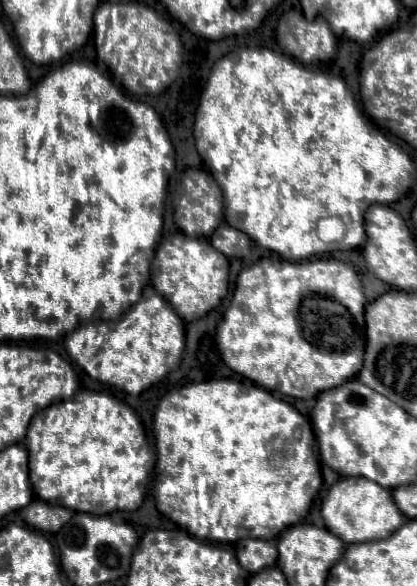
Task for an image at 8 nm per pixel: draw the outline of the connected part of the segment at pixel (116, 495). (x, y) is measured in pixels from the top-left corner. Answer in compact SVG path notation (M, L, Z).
M83 390L73 399L41 409L29 425L25 447L29 451L31 485L35 495L51 505L63 505L91 515L139 509L143 503L143 487L155 465L155 455L145 439L137 413L110 394L91 390Z

